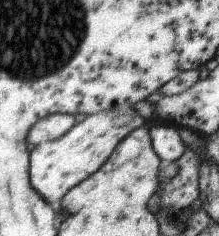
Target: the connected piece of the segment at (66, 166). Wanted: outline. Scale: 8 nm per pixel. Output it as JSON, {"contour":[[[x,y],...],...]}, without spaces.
{"contour":[[[123,105],[98,114],[88,115],[64,136],[36,145],[30,152],[30,184],[48,204],[59,207],[66,192],[94,174],[109,158],[115,148],[137,128],[145,125],[142,116],[133,107]]]}

